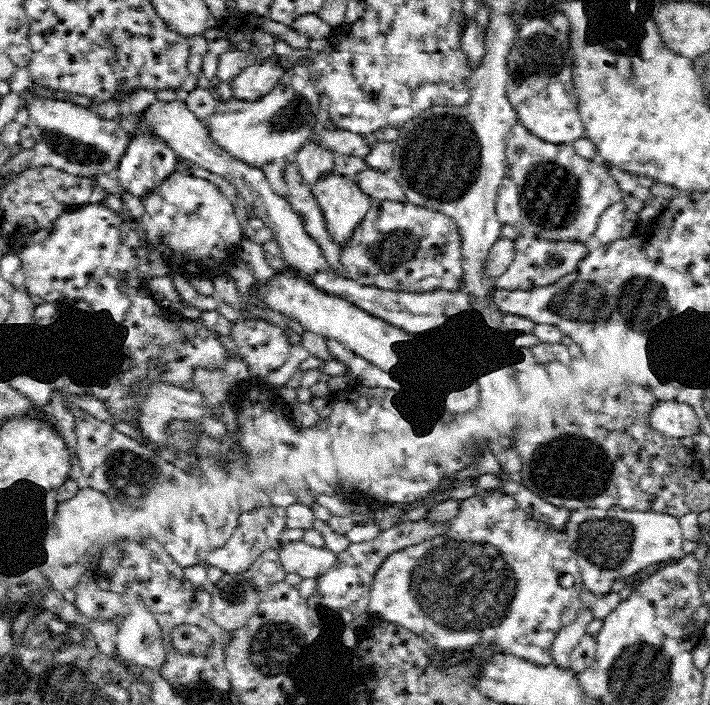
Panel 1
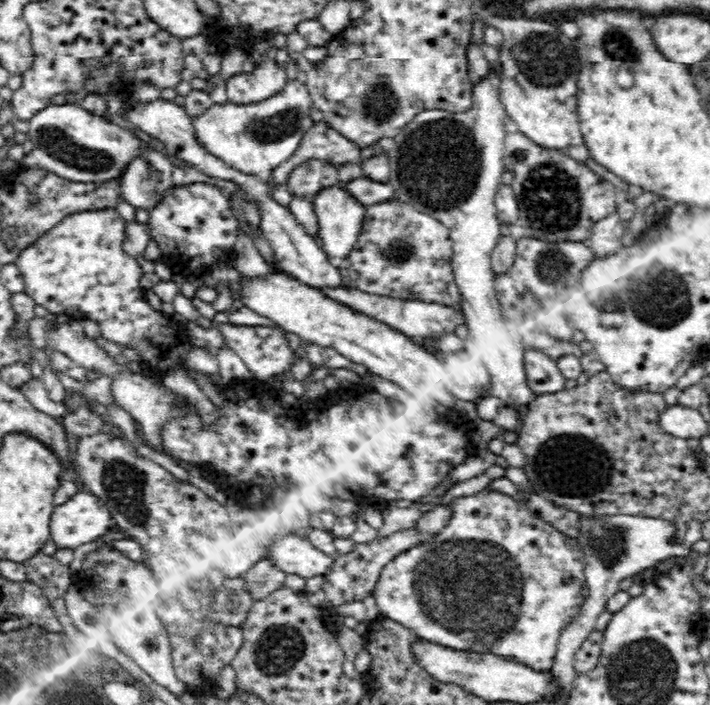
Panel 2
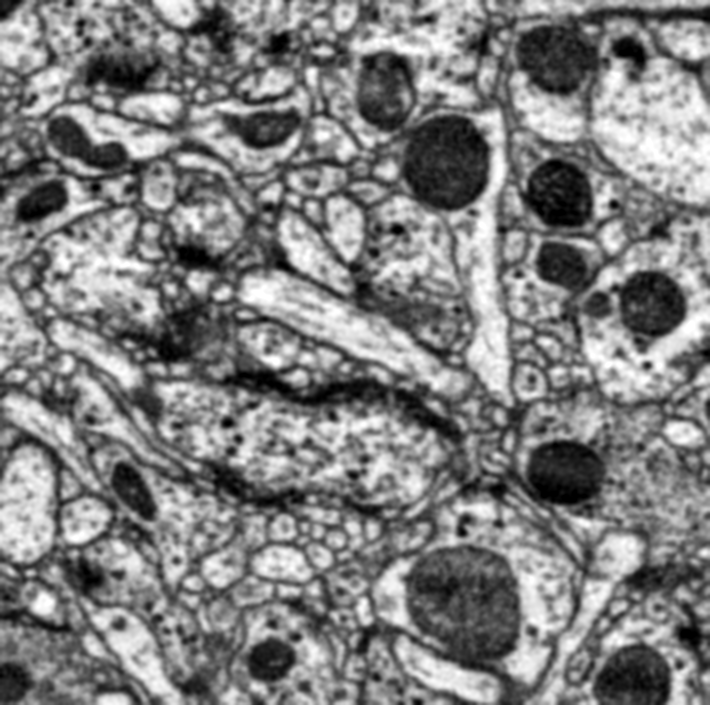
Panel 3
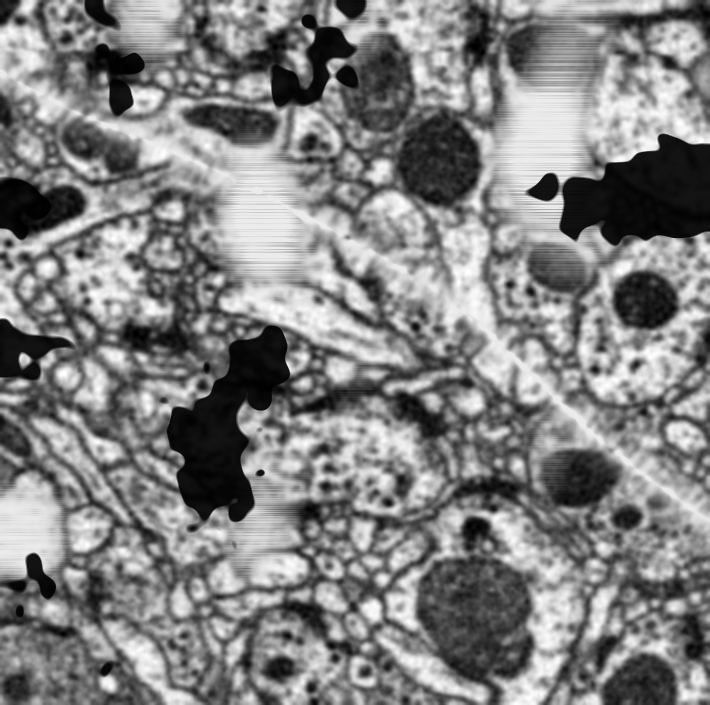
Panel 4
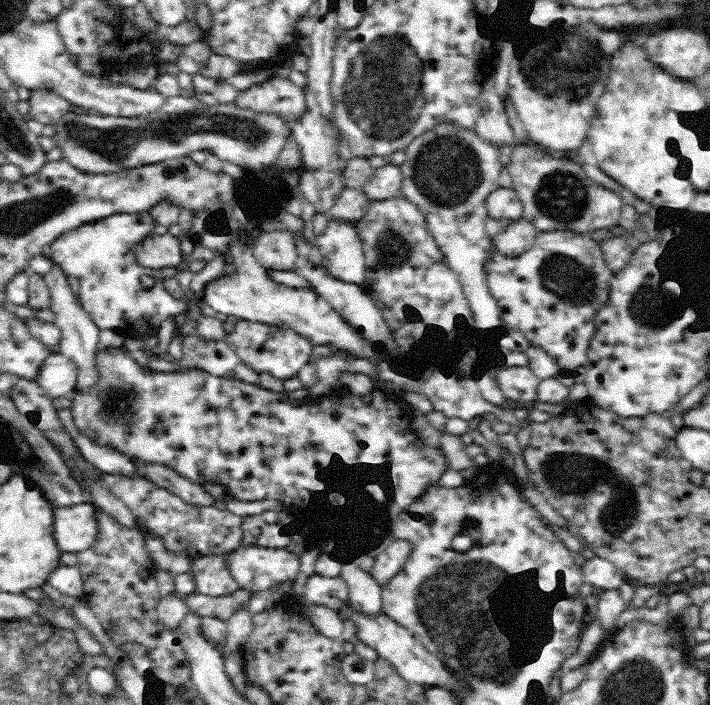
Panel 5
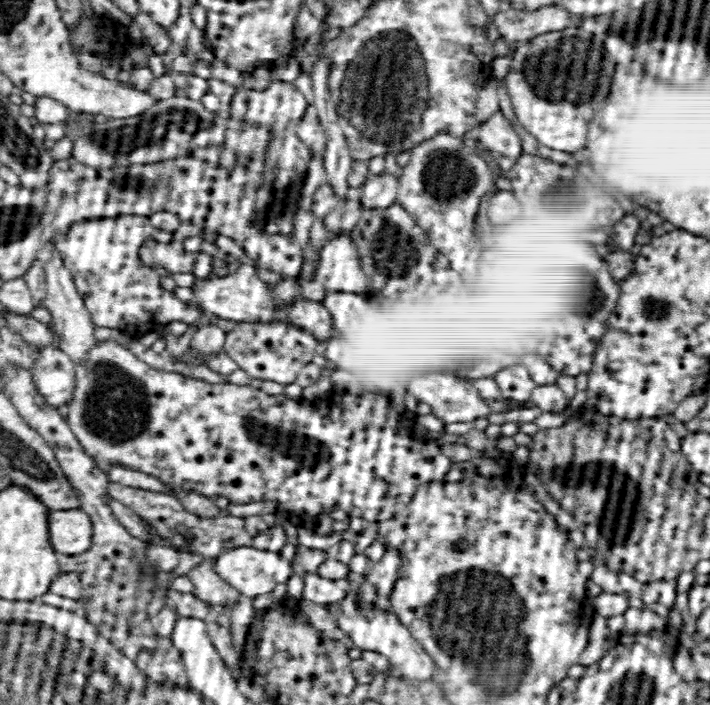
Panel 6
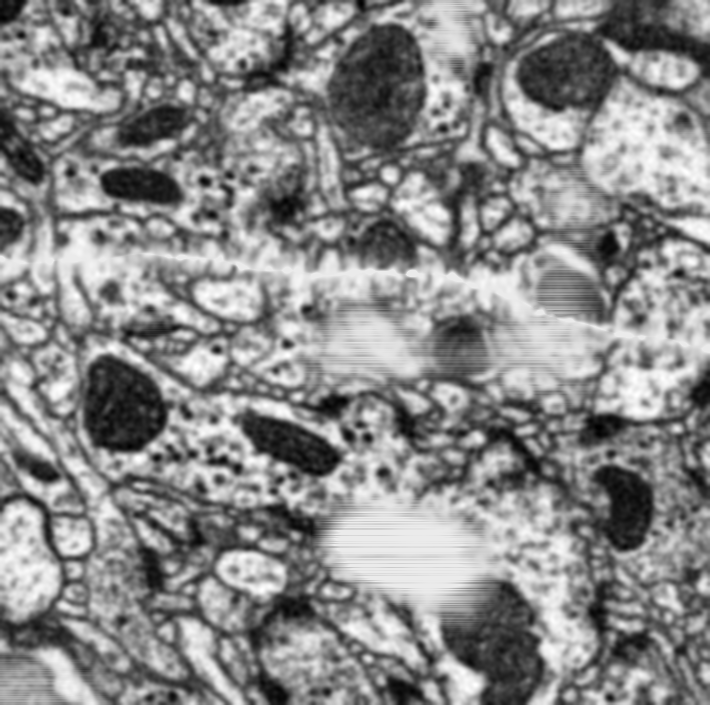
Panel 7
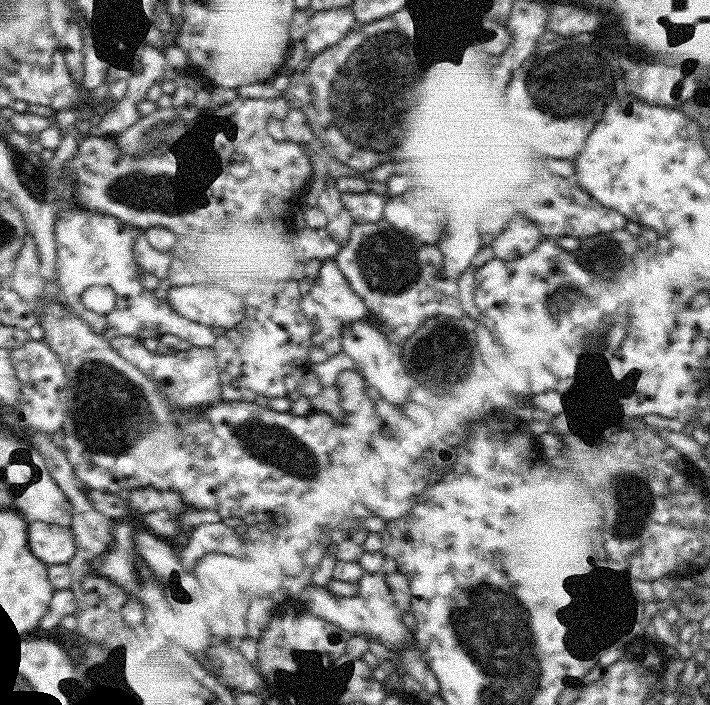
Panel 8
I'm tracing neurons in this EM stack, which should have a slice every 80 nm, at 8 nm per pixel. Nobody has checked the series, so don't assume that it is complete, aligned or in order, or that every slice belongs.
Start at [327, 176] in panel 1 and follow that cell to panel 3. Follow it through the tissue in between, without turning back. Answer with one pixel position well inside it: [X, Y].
[345, 227]

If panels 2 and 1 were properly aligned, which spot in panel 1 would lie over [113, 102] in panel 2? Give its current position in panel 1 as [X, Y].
[114, 99]

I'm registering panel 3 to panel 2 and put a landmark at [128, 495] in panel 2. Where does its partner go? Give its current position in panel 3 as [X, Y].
[136, 490]

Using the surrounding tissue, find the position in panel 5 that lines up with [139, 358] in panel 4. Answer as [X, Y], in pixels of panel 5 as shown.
[131, 353]

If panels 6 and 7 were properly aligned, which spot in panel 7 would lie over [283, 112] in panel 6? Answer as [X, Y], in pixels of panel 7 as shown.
[276, 111]

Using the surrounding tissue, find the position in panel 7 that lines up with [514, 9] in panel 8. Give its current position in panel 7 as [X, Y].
[513, 4]

